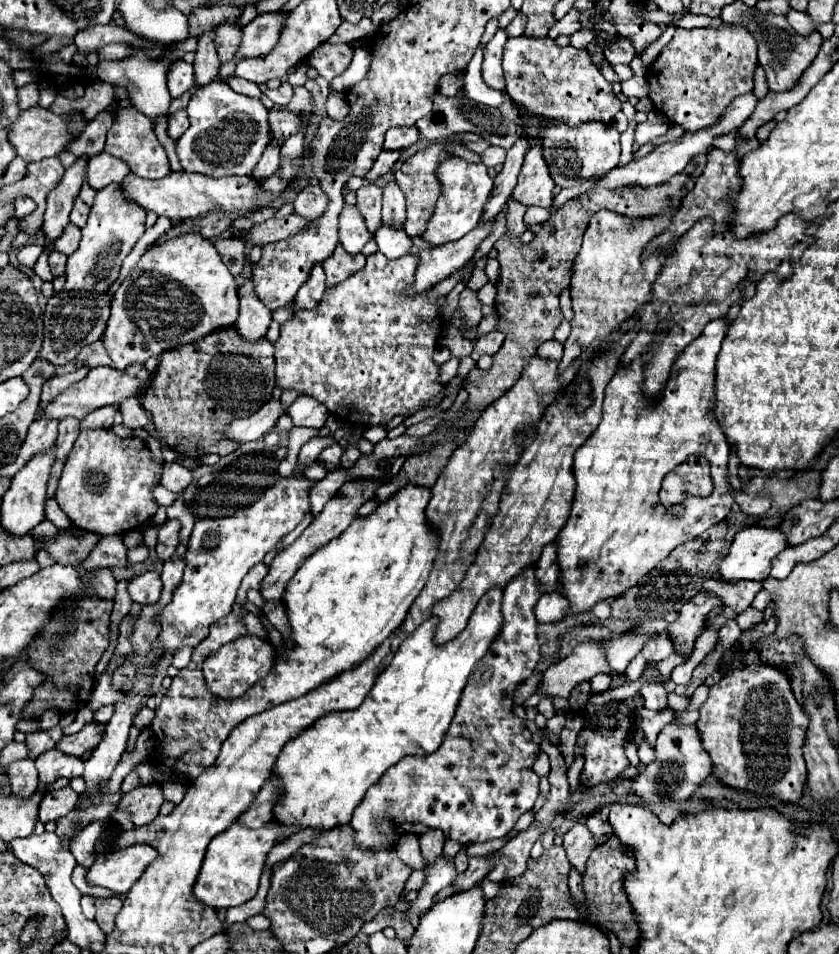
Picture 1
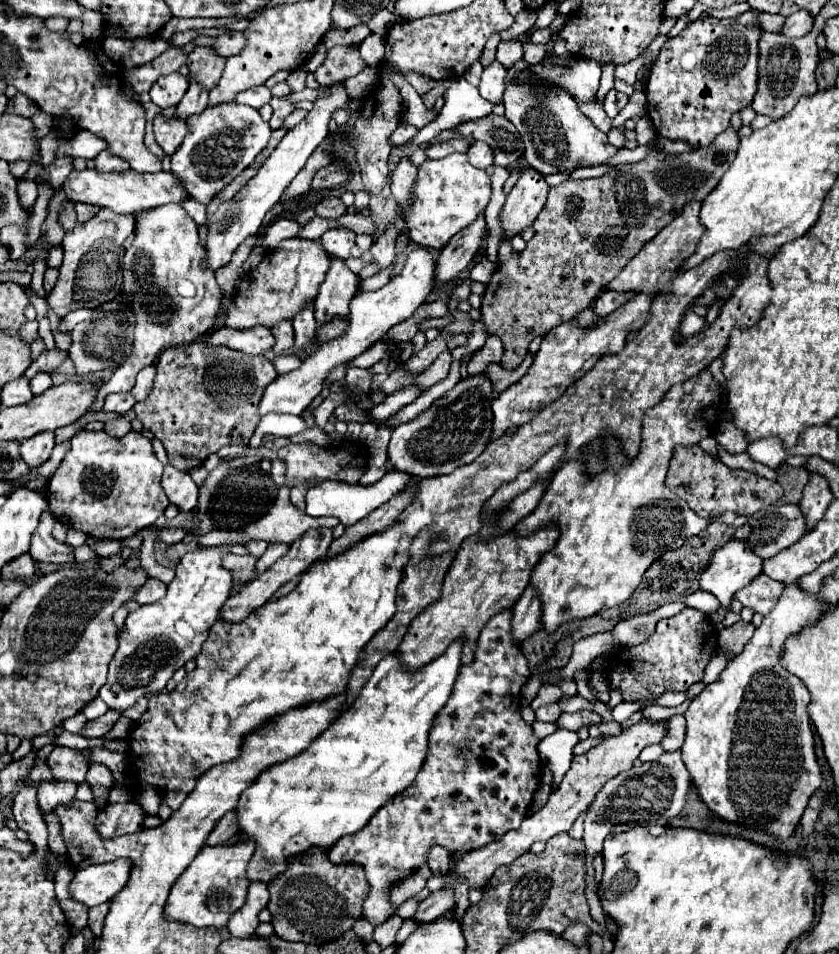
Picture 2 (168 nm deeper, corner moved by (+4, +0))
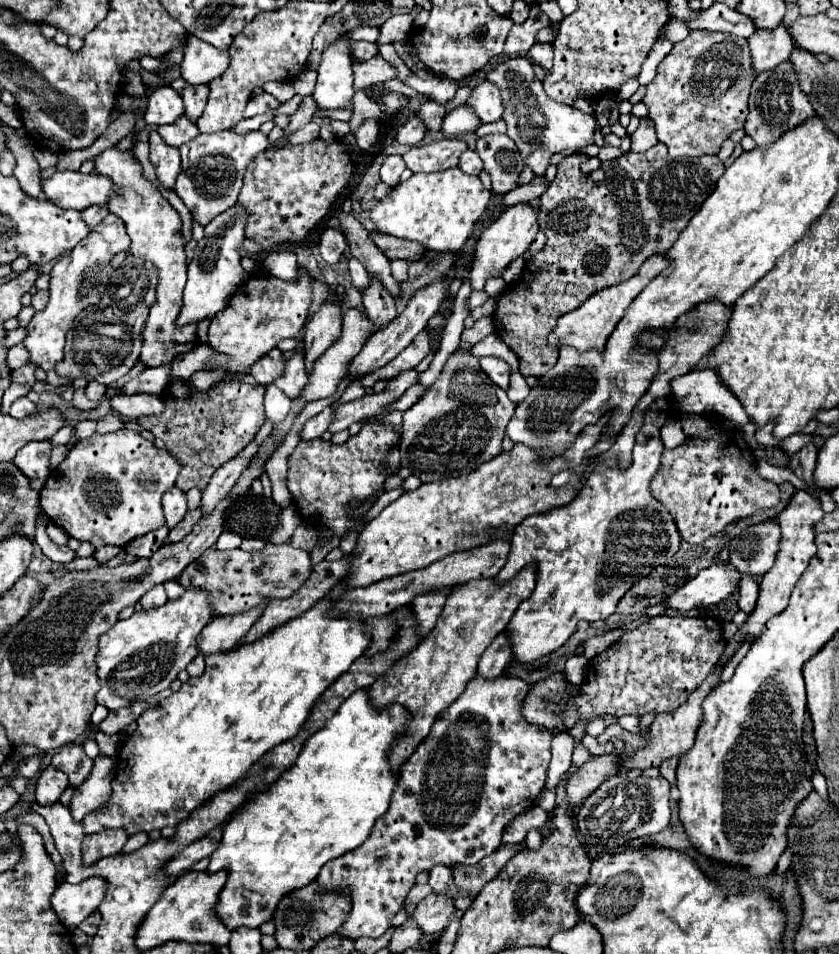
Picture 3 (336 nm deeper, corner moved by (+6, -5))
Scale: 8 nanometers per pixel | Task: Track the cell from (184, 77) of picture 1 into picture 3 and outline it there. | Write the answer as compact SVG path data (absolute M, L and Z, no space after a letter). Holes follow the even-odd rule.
M160 85L148 97L148 109L144 121L148 125L166 125L174 123L182 115L182 97L170 85Z

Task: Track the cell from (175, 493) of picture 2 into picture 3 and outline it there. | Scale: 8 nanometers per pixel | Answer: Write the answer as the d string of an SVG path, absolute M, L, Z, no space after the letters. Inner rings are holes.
M174 485L172 489L168 489L164 493L162 507L164 507L164 515L166 515L166 525L172 529L186 515L186 511L188 511L186 493Z

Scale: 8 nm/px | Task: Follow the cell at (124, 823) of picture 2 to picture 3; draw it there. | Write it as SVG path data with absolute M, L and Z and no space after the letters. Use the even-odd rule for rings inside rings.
M104 829L100 833L86 835L84 843L82 843L84 865L90 865L90 863L98 861L100 857L120 853L126 841L128 841L128 833L124 829Z

